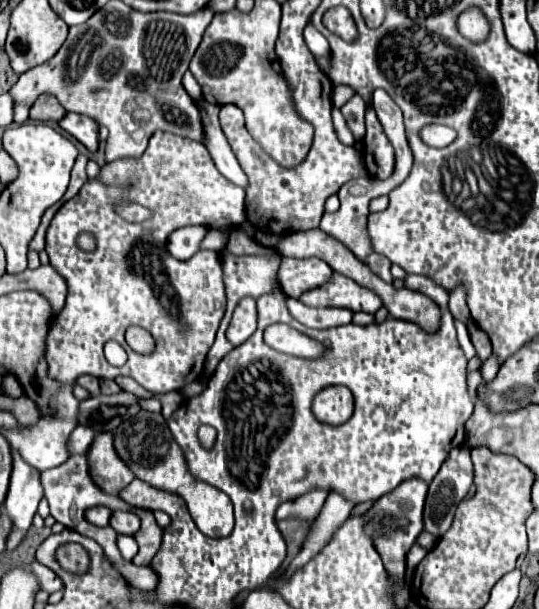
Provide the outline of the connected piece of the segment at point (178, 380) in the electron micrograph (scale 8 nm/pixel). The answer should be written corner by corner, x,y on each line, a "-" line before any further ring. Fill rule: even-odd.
154,132
146,152
134,160
116,160
108,166
102,166
100,176
96,180
88,180
78,196
62,204
62,208
52,218
48,228
46,252
54,270
66,278
68,296
64,310
54,318
46,336
46,362
48,376
62,384
74,384
78,376
92,374
96,378
116,378
130,376
144,390
152,394
166,394
172,390
182,390
186,384
201,378
205,371
206,352
210,350
218,324
226,310
226,294
222,282
222,260
218,252
196,252
190,260
176,260
170,254
164,254
166,238
174,228
182,228
188,224
202,226
224,226
224,224
240,224
246,220
244,214
244,190
228,182
222,176
206,146
202,142
190,142
190,138
182,138
170,132
-
116,202
136,202
152,210
152,206
162,206
162,232
160,232
160,216
150,218
142,224
128,224
118,212
-
78,232
90,232
98,240
98,248
94,252
82,252
76,246
-
128,326
140,326
152,334
156,340
156,348
152,354
142,356
134,352
126,340
124,330
-
108,340
116,340
128,354
128,362
122,368
114,368
104,358
104,344

